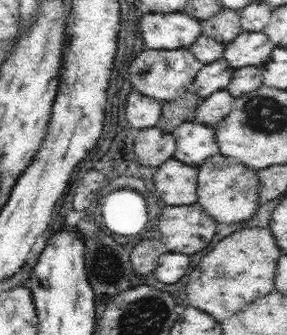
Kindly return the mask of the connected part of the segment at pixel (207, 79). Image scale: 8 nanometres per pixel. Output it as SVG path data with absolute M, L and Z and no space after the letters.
M224 57L202 66L192 83L191 94L203 100L216 91L226 90L234 70Z

